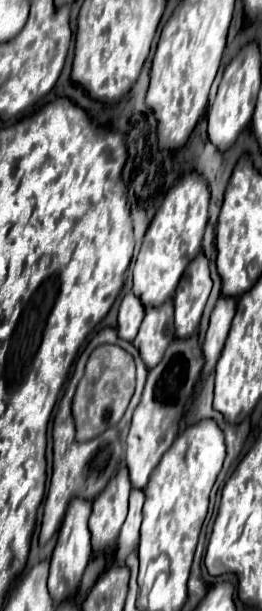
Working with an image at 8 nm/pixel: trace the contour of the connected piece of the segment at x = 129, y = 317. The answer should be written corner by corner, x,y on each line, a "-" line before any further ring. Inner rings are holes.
135,292
125,294
119,306
119,326
117,326
119,336
131,342
137,336
143,316
145,316
145,306
141,306
141,300
137,298
137,294

